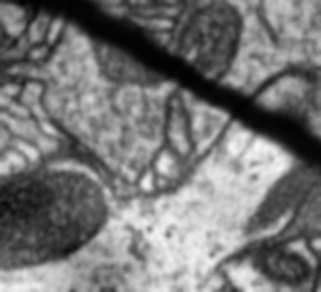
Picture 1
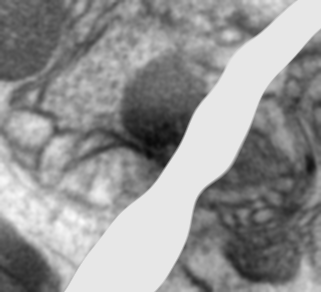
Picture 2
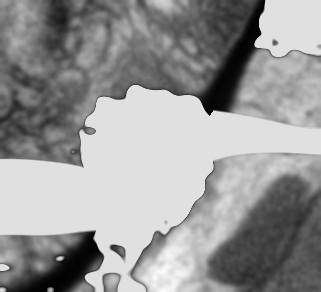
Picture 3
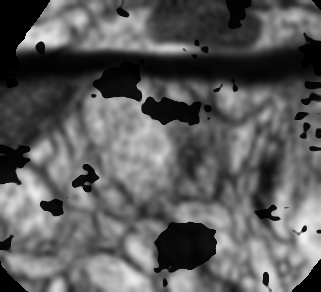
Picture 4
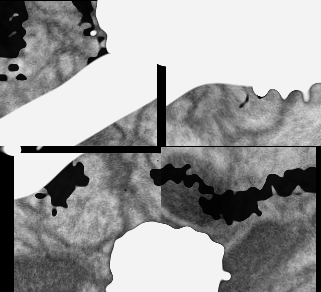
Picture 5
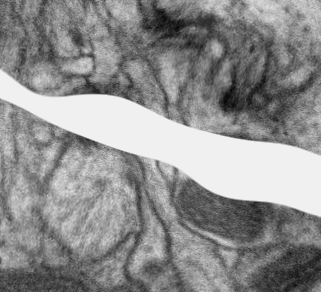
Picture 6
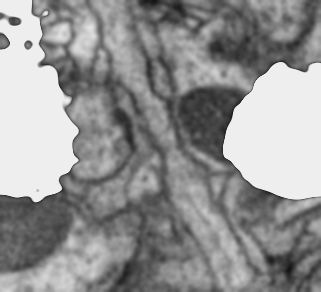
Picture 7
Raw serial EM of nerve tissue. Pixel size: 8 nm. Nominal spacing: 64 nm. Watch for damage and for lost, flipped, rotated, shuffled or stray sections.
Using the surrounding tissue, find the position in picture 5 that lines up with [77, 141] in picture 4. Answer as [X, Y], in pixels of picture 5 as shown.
[41, 228]

